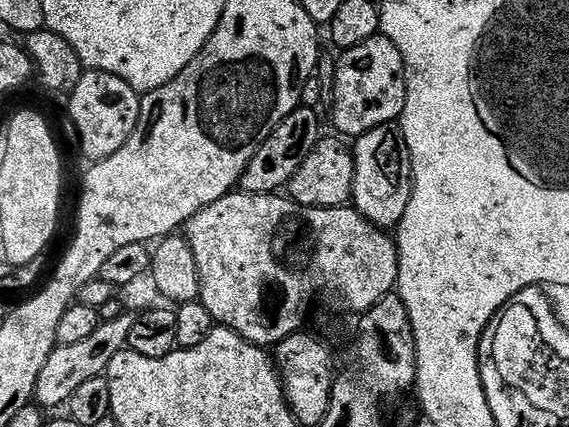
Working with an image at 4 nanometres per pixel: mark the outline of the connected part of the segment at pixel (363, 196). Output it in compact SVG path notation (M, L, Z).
M387 125L376 127L375 130L367 130L365 134L361 134L354 142L354 153L356 162L356 171L354 172L353 188L351 201L354 203L355 209L359 210L373 226L377 228L392 228L400 221L400 217L406 212L406 204L408 203L409 187L400 183L400 166L402 170L402 158L396 155L396 146L398 150L398 138L395 133L392 134Z

